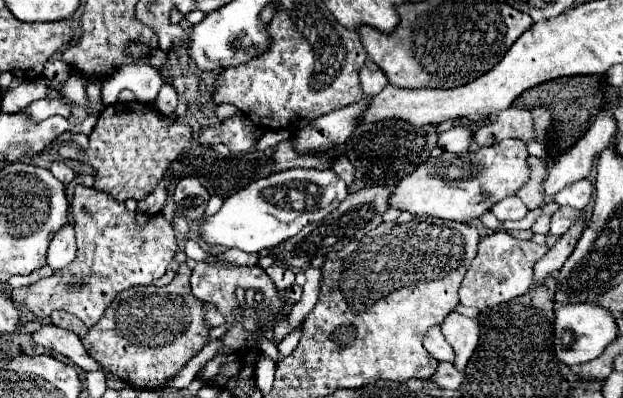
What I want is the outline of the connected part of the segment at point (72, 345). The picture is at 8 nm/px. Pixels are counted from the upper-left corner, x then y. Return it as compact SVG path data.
M46 324L40 330L32 332L32 340L48 350L54 350L58 354L68 356L82 370L100 370L100 366L86 354L80 338L74 332L62 330L54 324Z

